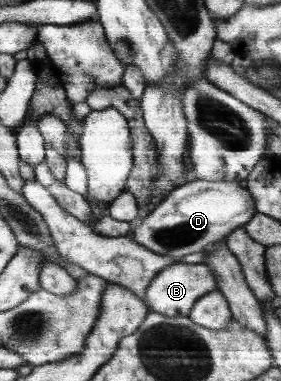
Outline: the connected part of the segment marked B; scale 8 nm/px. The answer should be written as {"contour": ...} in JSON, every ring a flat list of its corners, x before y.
{"contour":[[174,264,160,272,159,276,152,280,146,290,144,300,150,311,177,317,189,316,192,307,200,298,210,291,218,290,218,280,215,270,211,266,200,264]]}

